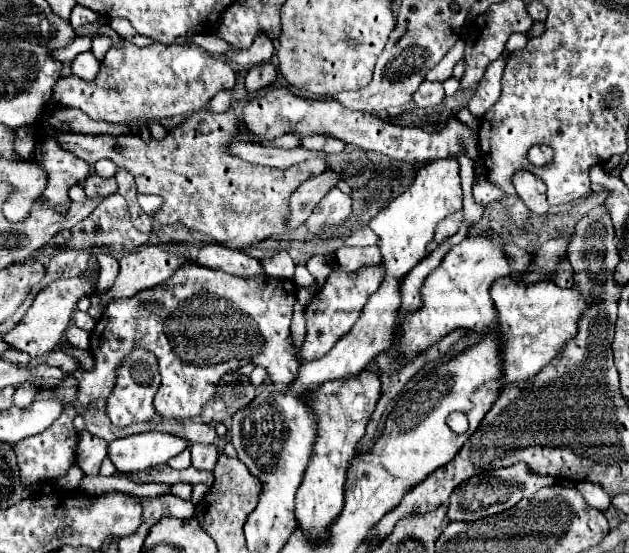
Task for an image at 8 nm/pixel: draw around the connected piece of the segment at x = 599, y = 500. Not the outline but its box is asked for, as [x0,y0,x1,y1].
[574,481,610,511]

